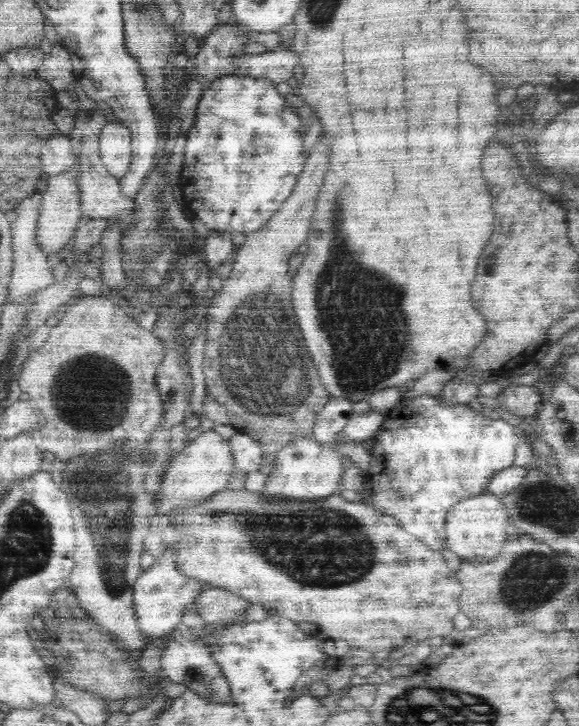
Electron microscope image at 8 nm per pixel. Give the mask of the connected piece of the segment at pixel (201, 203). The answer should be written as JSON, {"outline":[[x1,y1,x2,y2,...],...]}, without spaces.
{"outline":[[238,74,222,76,203,91,196,122,185,140,180,186,183,210,190,219,204,222,211,230,247,234,260,230,290,196,304,166,302,122,296,111,266,78]]}

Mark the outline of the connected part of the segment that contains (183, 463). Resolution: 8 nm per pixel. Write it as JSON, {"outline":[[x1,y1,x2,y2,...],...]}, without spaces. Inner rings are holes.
{"outline":[[216,431,202,432,201,435,192,442,185,442,183,447,176,453,168,463,166,478,162,480,160,486,160,496,158,496,158,514,164,512,170,515,174,508,190,509,196,504,202,504,216,492,227,488,232,472,235,471,234,453,230,451,230,440,224,440],[160,508,172,508,172,510,160,510]]}

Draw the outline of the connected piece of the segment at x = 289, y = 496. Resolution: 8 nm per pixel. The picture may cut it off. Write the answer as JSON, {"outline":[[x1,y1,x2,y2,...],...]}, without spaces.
{"outline":[[301,437,291,441,277,453,271,473,261,494,276,500,314,500,328,498,340,492,339,483,344,474,342,455,335,444,322,448,312,437]]}

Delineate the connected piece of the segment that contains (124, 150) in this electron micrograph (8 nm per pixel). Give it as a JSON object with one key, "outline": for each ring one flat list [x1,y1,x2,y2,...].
{"outline":[[107,122,101,130,99,155,108,174,118,181,122,180,130,168,132,147,130,130,122,124]]}

